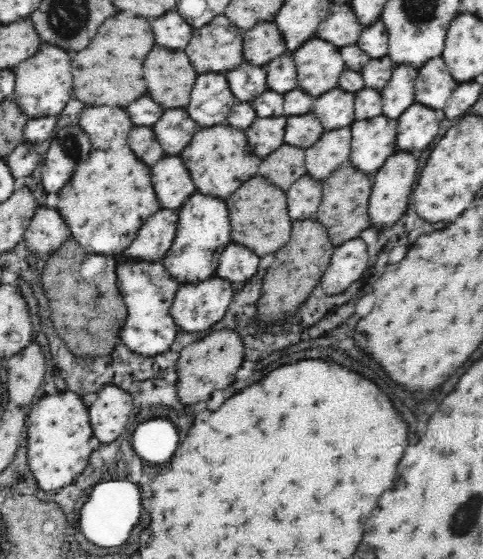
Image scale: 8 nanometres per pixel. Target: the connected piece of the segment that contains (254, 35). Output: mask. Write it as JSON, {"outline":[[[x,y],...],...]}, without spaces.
{"outline":[[[261,22],[259,26],[255,26],[255,30],[245,32],[243,52],[245,52],[245,60],[255,66],[267,64],[269,60],[281,56],[285,52],[285,46],[277,26],[271,22]]]}

